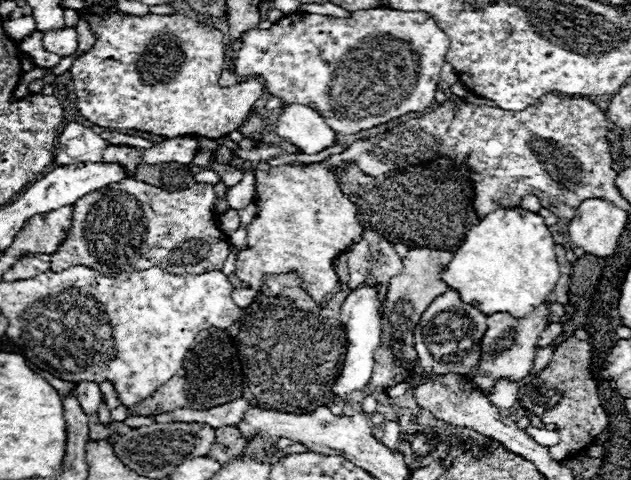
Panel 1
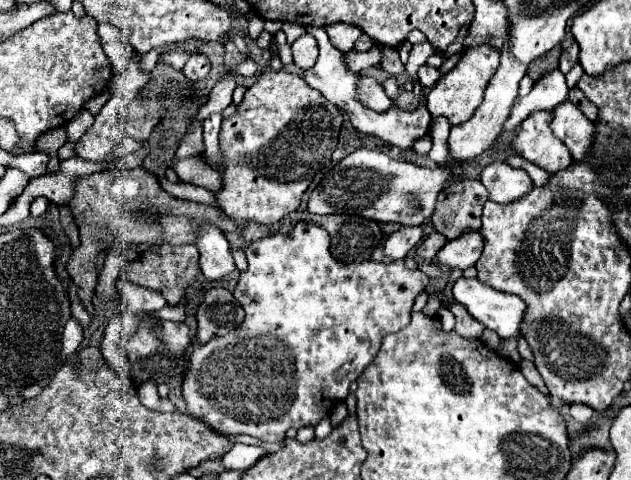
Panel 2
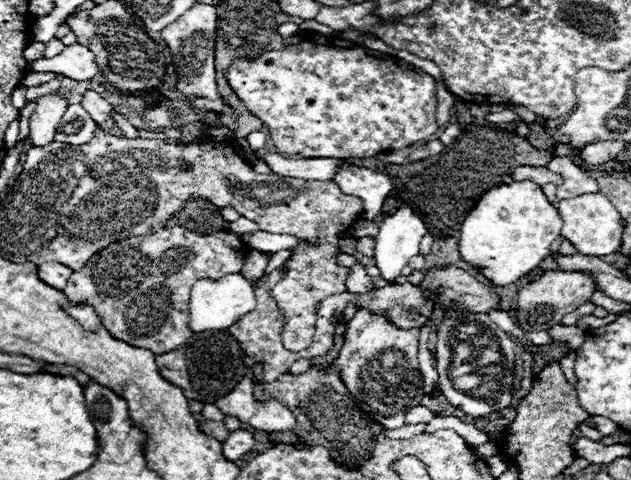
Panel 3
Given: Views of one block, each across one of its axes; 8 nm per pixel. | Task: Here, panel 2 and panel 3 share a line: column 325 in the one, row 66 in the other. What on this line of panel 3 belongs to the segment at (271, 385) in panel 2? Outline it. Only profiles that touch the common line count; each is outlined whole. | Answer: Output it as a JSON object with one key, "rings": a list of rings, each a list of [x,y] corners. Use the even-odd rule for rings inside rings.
{"rings":[[[298,32],[284,40],[282,50],[262,52],[258,58],[236,58],[228,68],[228,84],[238,98],[268,128],[268,136],[282,154],[304,158],[368,158],[384,150],[406,148],[440,130],[436,124],[436,80],[420,68],[368,50],[348,40]]]}

